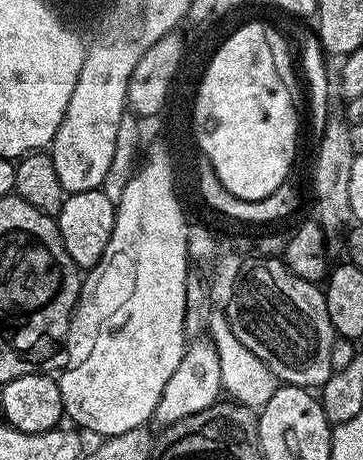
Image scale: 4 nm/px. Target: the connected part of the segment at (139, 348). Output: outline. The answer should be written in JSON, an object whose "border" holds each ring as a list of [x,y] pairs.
{"border":[[[154,153],[143,165],[141,162],[128,179],[127,186],[124,187],[123,195],[120,196],[120,201],[114,211],[112,239],[108,239],[108,247],[104,247],[104,255],[100,255],[98,262],[85,274],[82,290],[78,296],[78,304],[70,319],[70,334],[66,336],[65,344],[66,364],[56,377],[60,387],[62,412],[67,418],[71,417],[75,421],[73,424],[79,430],[87,429],[90,433],[99,433],[99,438],[102,439],[124,435],[133,429],[143,428],[147,424],[146,420],[149,422],[153,418],[156,403],[160,403],[160,395],[164,391],[164,383],[168,383],[168,379],[172,379],[172,371],[180,367],[180,359],[188,344],[184,329],[184,313],[186,280],[192,264],[190,261],[182,261],[182,213],[179,213],[178,205],[175,205],[174,194],[170,190],[172,178],[170,160],[171,158],[166,153]]]}

